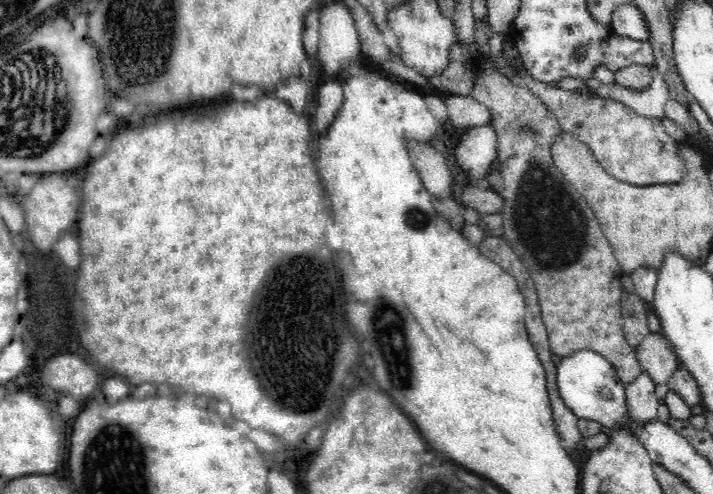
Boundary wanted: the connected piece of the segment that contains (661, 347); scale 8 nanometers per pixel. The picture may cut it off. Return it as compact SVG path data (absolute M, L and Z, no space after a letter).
M660 332L644 336L636 348L636 356L640 360L642 372L648 374L656 384L666 384L680 366L674 346Z

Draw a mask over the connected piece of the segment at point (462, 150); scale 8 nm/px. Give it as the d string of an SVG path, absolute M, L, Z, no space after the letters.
M478 126L464 130L456 146L456 162L474 180L484 180L490 174L490 166L498 156L498 136L496 130L488 126Z

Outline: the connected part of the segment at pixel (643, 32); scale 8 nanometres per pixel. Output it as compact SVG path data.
M624 4L618 6L612 14L612 32L636 40L646 40L648 42L648 26L644 20L644 14L636 8L636 4Z

